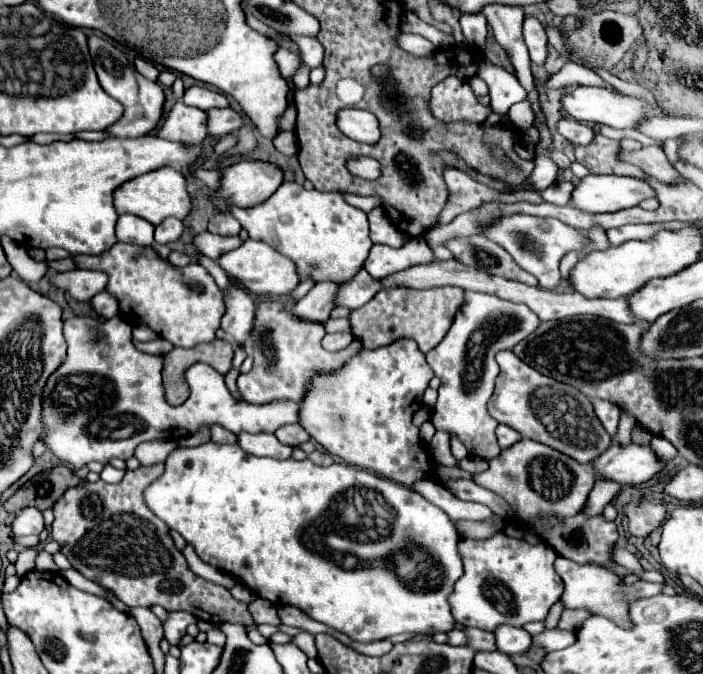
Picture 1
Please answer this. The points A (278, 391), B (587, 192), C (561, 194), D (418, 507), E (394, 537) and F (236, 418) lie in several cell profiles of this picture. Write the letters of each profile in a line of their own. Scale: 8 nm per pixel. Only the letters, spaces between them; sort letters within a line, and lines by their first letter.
A
B
C
D E
F

